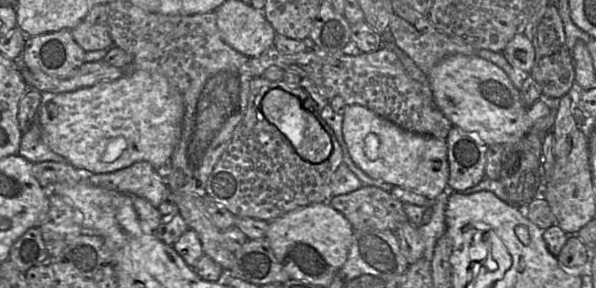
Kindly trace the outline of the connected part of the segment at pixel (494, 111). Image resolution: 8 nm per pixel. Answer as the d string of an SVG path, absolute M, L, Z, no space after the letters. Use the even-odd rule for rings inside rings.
M450 55L435 65L427 77L436 105L453 126L474 134L486 145L509 144L519 141L528 134L539 119L551 112L550 107L540 100L532 106L526 107L522 103L520 90L513 85L505 72L477 55Z

